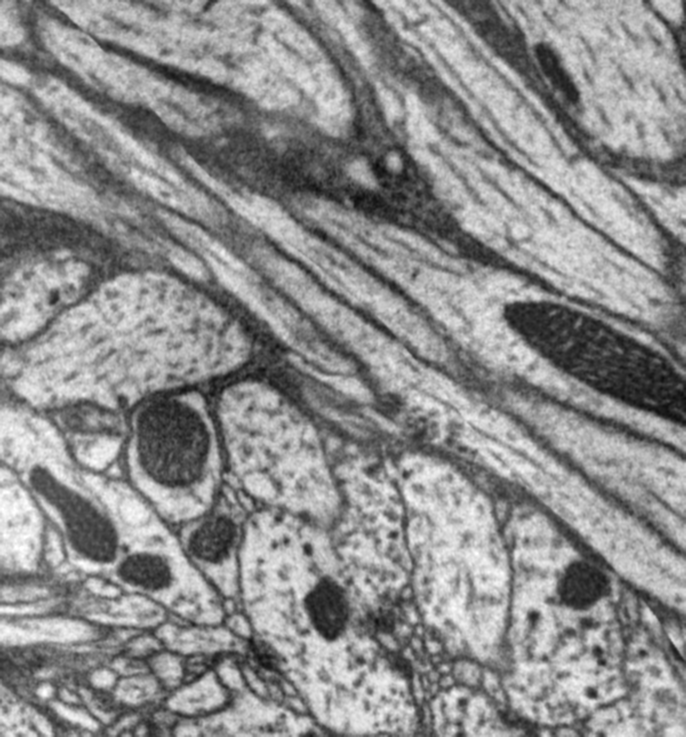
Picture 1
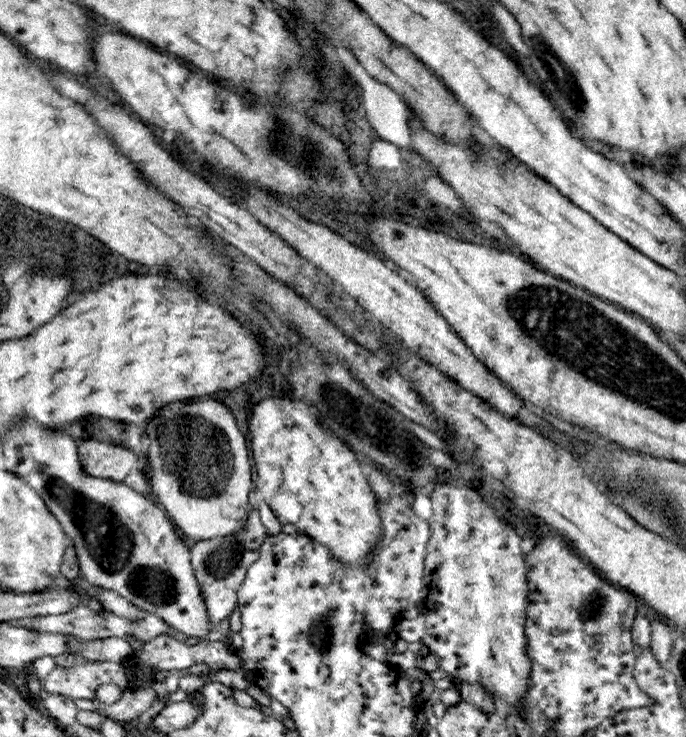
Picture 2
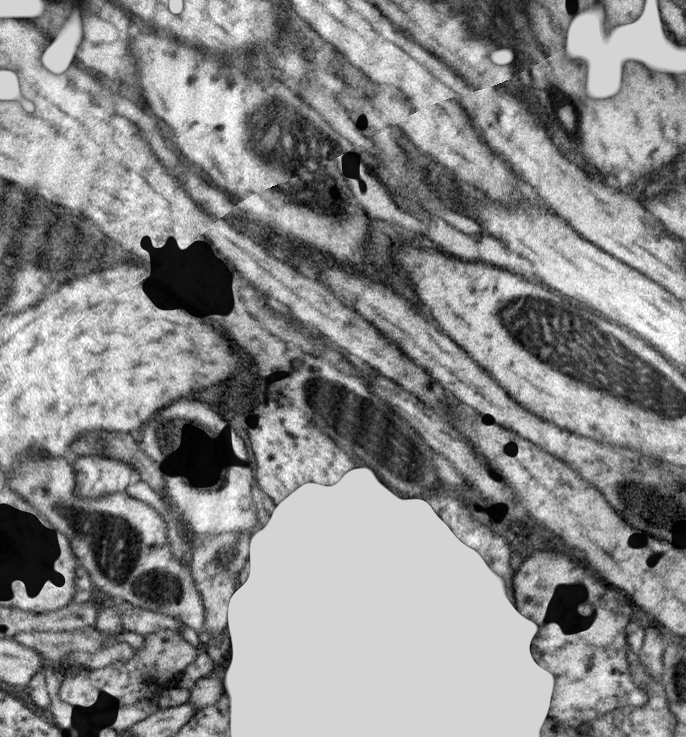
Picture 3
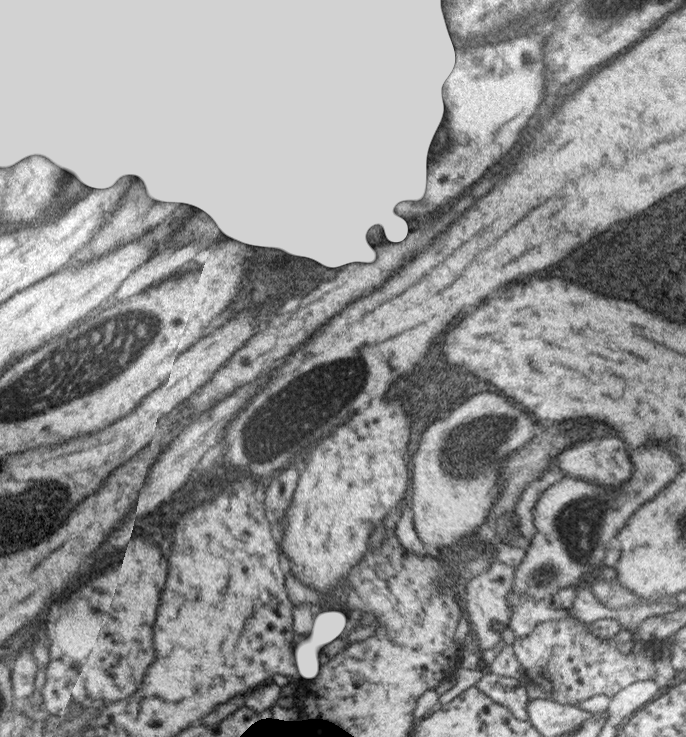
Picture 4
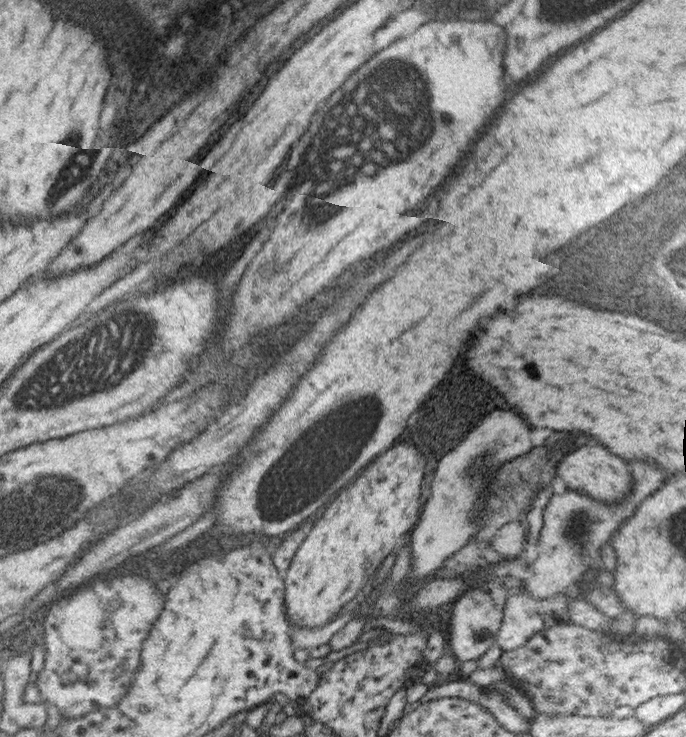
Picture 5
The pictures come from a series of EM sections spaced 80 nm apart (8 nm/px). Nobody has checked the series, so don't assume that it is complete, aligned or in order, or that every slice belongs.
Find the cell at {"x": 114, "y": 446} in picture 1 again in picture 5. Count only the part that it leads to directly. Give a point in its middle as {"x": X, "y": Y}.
{"x": 590, "y": 468}

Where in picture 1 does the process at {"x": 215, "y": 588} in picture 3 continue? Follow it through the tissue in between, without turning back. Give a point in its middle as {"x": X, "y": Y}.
{"x": 211, "y": 545}

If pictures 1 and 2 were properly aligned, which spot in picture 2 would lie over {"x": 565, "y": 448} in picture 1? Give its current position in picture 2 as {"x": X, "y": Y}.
{"x": 563, "y": 450}

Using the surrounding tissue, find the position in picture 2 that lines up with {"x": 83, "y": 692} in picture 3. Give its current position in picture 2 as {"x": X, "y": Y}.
{"x": 73, "y": 678}

